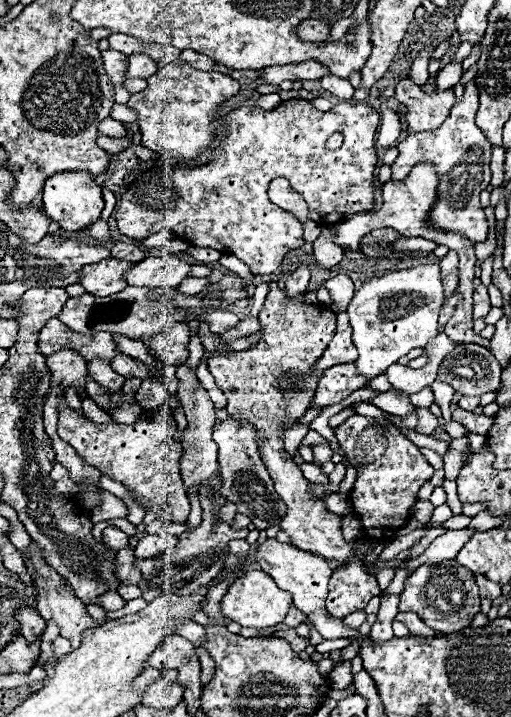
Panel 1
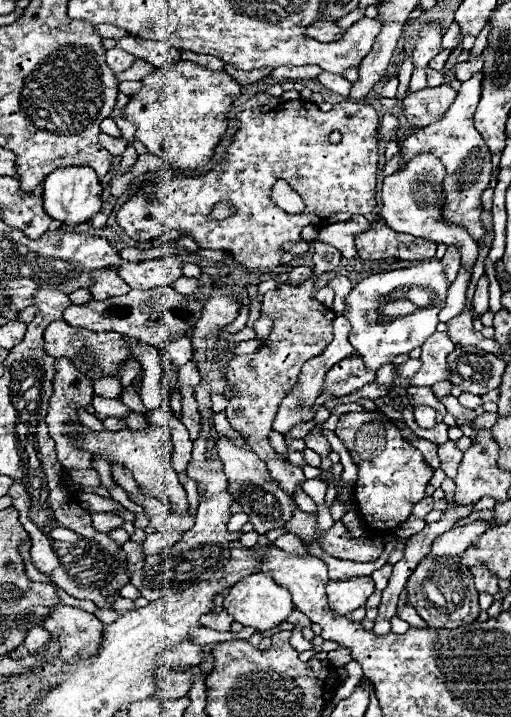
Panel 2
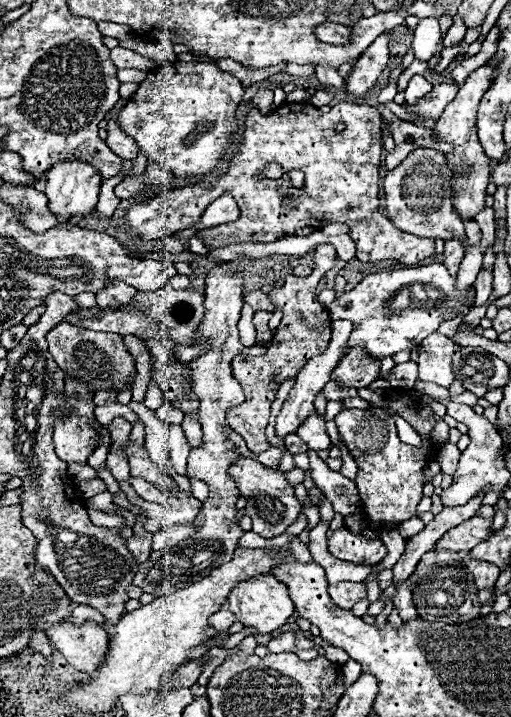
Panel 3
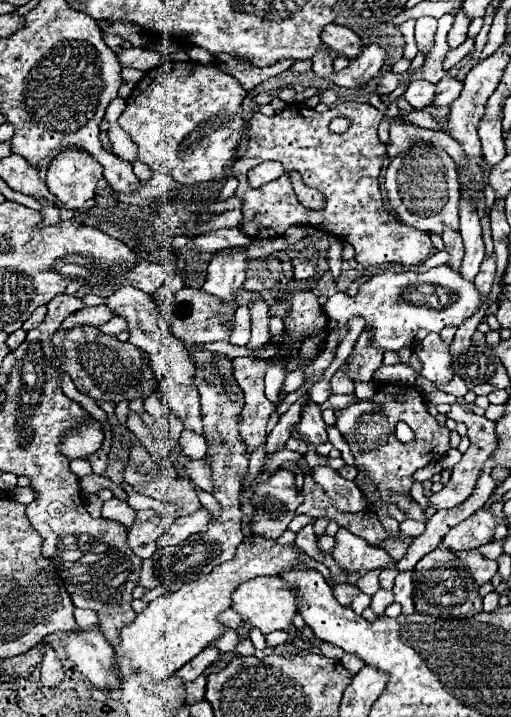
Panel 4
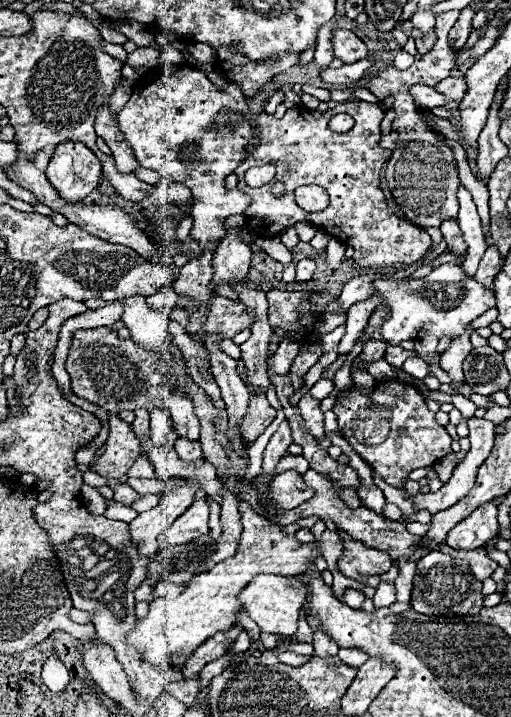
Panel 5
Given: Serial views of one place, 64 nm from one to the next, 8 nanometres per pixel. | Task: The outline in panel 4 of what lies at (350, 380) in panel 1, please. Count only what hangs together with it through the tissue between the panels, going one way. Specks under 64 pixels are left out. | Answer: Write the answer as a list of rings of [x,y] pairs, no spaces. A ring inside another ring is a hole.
[[[364,330],[356,342],[356,348],[352,350],[352,354],[348,358],[348,376],[352,380],[370,382],[376,368],[382,364],[382,354],[384,352],[380,352],[376,346],[372,346],[370,332]]]

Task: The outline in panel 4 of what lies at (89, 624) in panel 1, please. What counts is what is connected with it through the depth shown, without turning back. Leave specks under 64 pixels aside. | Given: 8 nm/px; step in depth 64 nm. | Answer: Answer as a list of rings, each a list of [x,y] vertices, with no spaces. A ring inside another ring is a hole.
[[[100,630],[70,632],[62,636],[62,644],[76,668],[94,684],[94,688],[120,692],[120,676],[114,662],[114,648],[104,640]]]

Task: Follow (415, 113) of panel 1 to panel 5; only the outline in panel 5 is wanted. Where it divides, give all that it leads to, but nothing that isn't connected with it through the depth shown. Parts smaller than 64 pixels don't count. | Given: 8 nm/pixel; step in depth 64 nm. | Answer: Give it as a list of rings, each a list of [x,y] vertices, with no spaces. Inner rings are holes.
[[[448,76],[446,80],[442,80],[436,90],[444,96],[448,96],[450,100],[462,100],[464,92],[466,92],[466,80],[464,78],[452,78]]]

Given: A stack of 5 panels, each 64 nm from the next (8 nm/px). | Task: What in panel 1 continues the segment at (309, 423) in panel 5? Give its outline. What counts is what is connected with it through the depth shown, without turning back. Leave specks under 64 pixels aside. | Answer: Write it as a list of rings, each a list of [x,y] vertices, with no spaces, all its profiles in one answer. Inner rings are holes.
[[[312,444],[312,450],[314,450],[314,460],[316,464],[324,464],[330,460],[332,456],[332,450],[328,444]]]

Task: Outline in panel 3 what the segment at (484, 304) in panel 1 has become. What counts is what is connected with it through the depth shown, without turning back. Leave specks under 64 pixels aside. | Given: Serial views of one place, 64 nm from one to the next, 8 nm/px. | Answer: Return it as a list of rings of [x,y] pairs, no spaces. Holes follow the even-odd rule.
[[[482,268],[474,282],[474,288],[476,288],[476,306],[480,306],[488,300],[490,292],[492,292],[492,270]]]

